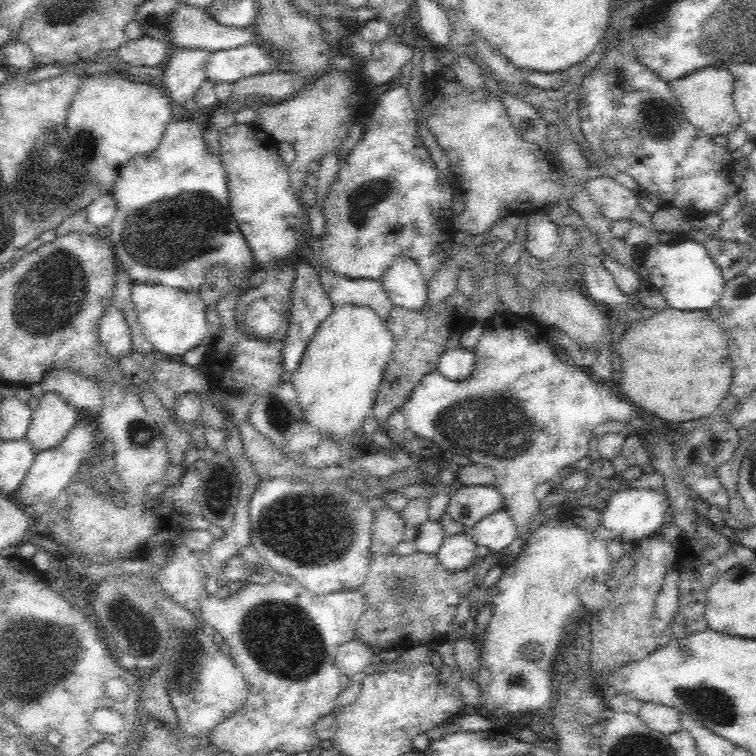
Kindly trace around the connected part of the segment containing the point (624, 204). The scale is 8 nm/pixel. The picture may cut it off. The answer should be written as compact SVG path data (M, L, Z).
M608 174L588 179L585 186L588 197L598 206L599 212L613 222L631 220L640 206L641 192L625 188Z

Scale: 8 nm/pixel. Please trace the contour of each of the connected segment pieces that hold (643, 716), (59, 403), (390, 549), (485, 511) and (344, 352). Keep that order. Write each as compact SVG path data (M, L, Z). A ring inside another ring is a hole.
M646 702L642 704L638 716L648 728L664 735L670 736L683 729L680 724L681 713L670 706Z
M54 392L43 393L39 397L36 408L32 409L26 440L32 445L32 449L34 449L36 453L54 448L69 435L69 432L74 428L77 421L77 408L72 407L70 403L66 403L62 395L58 395Z
M390 507L375 510L375 519L371 534L371 551L376 556L386 556L396 551L396 545L402 542L407 518L404 513Z
M459 487L450 497L445 510L452 519L460 521L467 529L479 520L502 508L502 496L492 487Z
M345 304L344 306L334 307L334 310L318 325L318 331L314 334L314 337L307 345L302 360L298 364L298 368L291 374L291 382L294 385L296 391L296 400L300 405L300 410L304 411L304 419L306 423L310 424L310 427L314 427L322 438L340 442L339 439L346 434L360 434L362 432L362 424L366 416L371 415L370 412L375 403L376 395L378 394L379 384L382 382L382 376L384 376L384 370L386 368L386 362L392 358L392 350L394 350L394 338L390 333L386 323L382 317L378 316L372 308L359 307L356 304Z

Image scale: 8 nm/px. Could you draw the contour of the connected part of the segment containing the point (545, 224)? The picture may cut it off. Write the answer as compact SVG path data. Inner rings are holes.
M544 211L526 214L527 241L526 252L539 260L550 261L557 253L558 245L562 241L560 225L553 223Z

